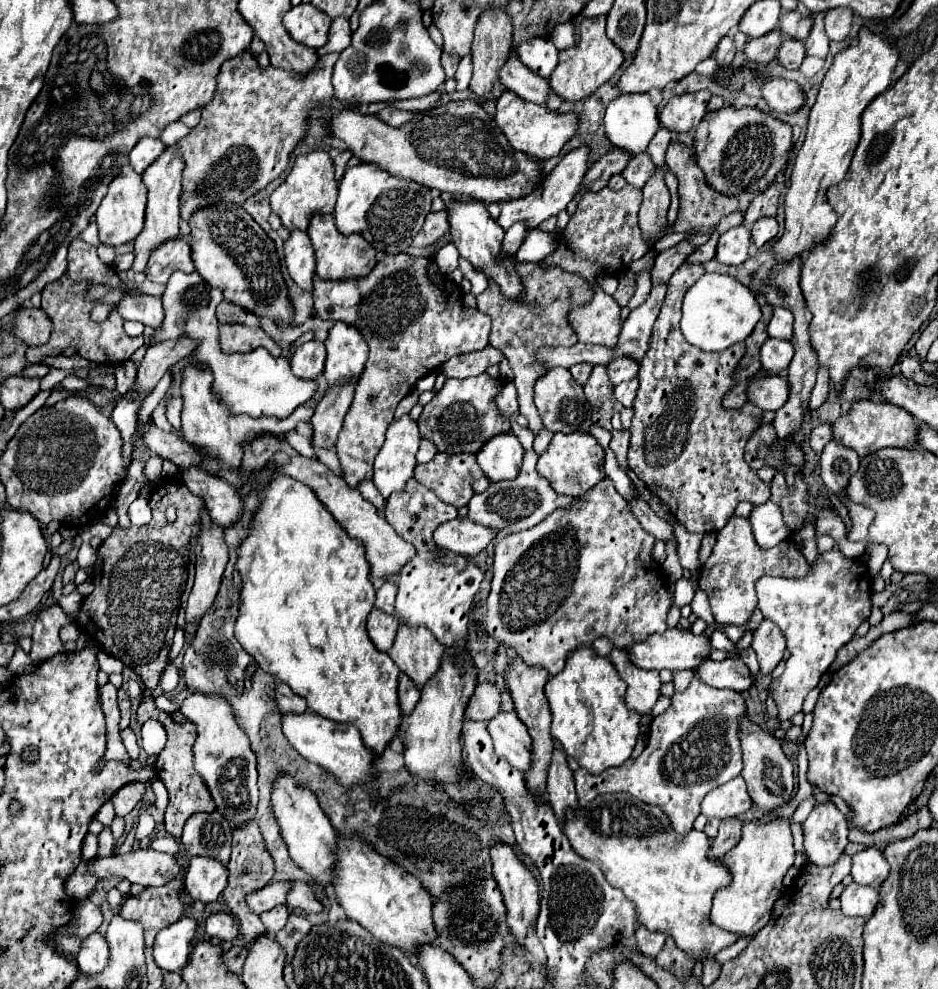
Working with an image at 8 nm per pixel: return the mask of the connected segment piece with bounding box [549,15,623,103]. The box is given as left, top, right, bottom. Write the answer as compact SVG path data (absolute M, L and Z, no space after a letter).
M605 15L583 19L575 25L575 45L559 51L559 63L549 77L551 91L563 101L577 103L593 95L605 81L609 81L623 63L623 53L605 35Z

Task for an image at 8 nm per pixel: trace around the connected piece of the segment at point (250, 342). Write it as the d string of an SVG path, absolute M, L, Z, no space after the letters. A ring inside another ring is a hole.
M225 323L219 327L219 335L221 335L221 349L225 353L249 353L257 347L265 347L273 357L281 355L281 347L259 327Z

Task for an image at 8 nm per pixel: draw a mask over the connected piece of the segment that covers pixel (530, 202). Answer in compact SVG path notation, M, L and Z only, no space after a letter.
M581 145L581 149L573 149L569 151L561 161L559 165L545 177L545 181L533 189L529 195L525 197L519 197L519 199L513 199L513 201L505 201L503 203L503 215L499 215L497 223L503 225L503 229L509 229L513 223L517 221L525 221L529 227L537 227L541 221L549 219L551 215L557 215L559 211L563 211L569 201L581 191L581 185L583 185L583 177L585 173L589 171L589 149L585 149L585 145Z

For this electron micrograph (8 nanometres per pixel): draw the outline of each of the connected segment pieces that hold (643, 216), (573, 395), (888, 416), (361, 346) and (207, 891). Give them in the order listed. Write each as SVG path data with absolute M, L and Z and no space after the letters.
M657 167L653 177L643 187L643 203L639 207L639 227L643 237L653 239L667 223L667 209L671 197L665 185L665 169Z
M553 367L549 369L543 377L537 379L535 383L535 407L541 415L541 421L545 425L545 429L557 433L585 433L591 427L591 407L585 401L583 395L583 385L577 385L577 381L573 381L569 369L565 367Z
M871 399L853 403L851 411L833 423L833 439L835 441L839 441L847 449L853 449L859 457L865 457L881 447L901 447L901 449L917 447L919 423L913 419L911 413L907 413L905 409L891 405L891 403L877 403L877 401L867 403L867 401L871 401Z
M337 321L329 329L325 347L327 347L327 361L323 381L327 389L335 387L343 379L355 381L361 377L367 361L367 343L361 337L361 333L357 333L355 327Z
M191 857L187 875L185 875L185 891L203 903L211 903L219 897L219 893L227 887L227 867L213 857Z

